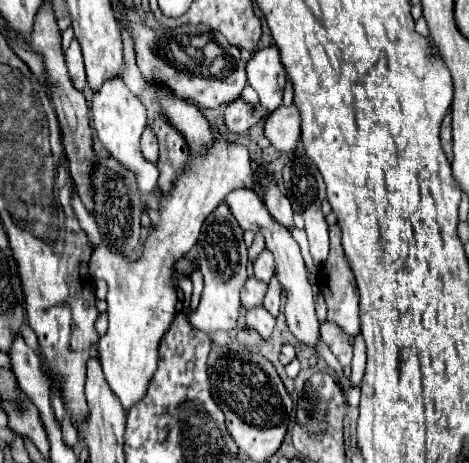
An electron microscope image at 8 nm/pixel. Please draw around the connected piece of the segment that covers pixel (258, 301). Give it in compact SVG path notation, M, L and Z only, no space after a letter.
M254 276L248 278L246 286L242 288L242 294L240 294L240 302L242 302L242 308L244 310L252 310L252 308L258 308L264 304L264 296L266 296L266 284L262 284L260 280L256 280Z

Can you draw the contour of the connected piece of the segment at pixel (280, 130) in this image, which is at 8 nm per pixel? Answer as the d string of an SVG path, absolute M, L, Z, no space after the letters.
M280 106L274 110L264 124L264 134L270 140L270 144L284 152L290 154L296 150L300 142L300 112L296 106Z

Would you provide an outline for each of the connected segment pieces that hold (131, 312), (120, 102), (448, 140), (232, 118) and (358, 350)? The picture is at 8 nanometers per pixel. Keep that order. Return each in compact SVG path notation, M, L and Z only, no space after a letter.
M216 134L214 140L214 148L210 152L206 152L202 158L192 158L186 172L178 176L174 190L170 196L162 198L162 208L160 208L160 222L158 226L152 228L150 236L146 238L146 246L144 246L144 254L136 260L136 262L128 262L124 256L120 254L112 254L110 248L106 248L104 244L100 244L90 258L90 276L102 278L108 282L108 316L110 316L110 324L108 324L108 332L106 336L102 336L98 340L98 354L104 366L104 374L108 380L108 386L112 388L112 392L118 396L118 400L122 402L124 412L130 412L132 406L136 406L148 392L150 380L156 372L156 360L158 360L158 344L162 340L162 336L166 334L166 330L172 324L172 318L176 314L174 306L176 306L176 286L170 282L172 270L174 270L174 262L178 258L182 258L198 240L200 228L204 224L204 220L212 214L212 210L226 198L228 192L242 188L242 186L250 186L254 182L254 172L250 168L250 156L248 150L236 142L228 142L226 138L220 138Z
M120 76L106 80L98 92L94 92L92 102L90 102L90 110L92 110L92 120L94 120L94 128L96 134L102 142L102 146L116 158L120 160L126 168L130 168L136 174L138 180L138 188L142 192L142 200L146 206L146 194L152 192L156 188L158 182L158 168L150 162L146 162L140 154L140 136L146 128L146 108L144 104L128 90L128 86L124 84L124 80Z
M448 112L444 116L444 122L442 122L442 130L440 130L440 140L442 140L442 148L446 152L446 156L452 160L452 112Z
M242 98L234 100L234 104L228 104L224 110L224 124L234 134L248 132L260 118L266 116L266 110L262 106L250 106Z
M358 334L354 338L354 360L352 360L352 376L350 376L352 384L360 384L364 370L366 370L366 346L362 334Z

